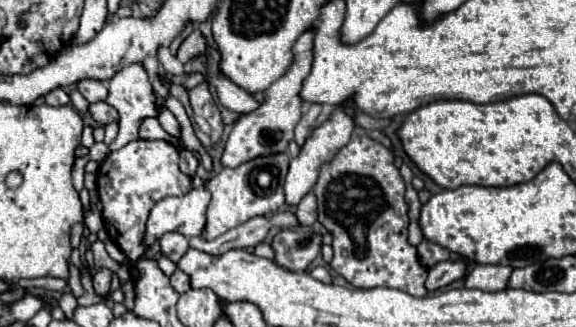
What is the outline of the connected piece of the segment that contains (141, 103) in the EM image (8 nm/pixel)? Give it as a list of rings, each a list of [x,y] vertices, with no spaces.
[[[135,63],[135,65],[129,65],[121,71],[117,71],[109,83],[107,83],[107,89],[109,89],[109,95],[107,95],[107,103],[111,107],[115,107],[119,111],[119,135],[117,139],[109,145],[111,151],[117,151],[121,147],[125,147],[129,141],[137,139],[137,131],[139,131],[139,125],[145,117],[157,117],[157,109],[155,109],[155,93],[153,93],[153,87],[149,83],[149,77],[143,69],[141,63]]]

